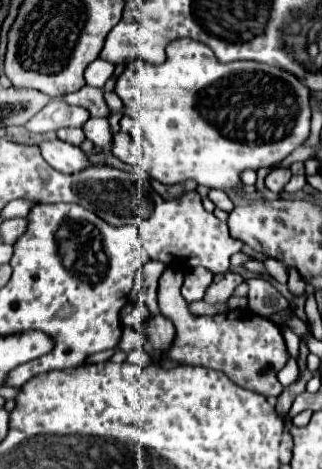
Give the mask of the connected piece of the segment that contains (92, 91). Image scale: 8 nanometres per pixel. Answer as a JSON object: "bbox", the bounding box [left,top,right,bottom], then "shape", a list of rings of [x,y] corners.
{"bbox":[61,75,114,117],"shape":[[[114,75],[109,78],[103,89],[92,88],[91,86],[85,85],[81,91],[71,93],[71,95],[65,95],[65,97],[61,97],[61,99],[67,101],[69,105],[85,107],[85,109],[89,111],[91,117],[109,117],[111,111],[109,111],[109,107],[107,107],[107,103],[105,103],[103,96],[106,87],[109,87],[109,90],[114,89]]]}

